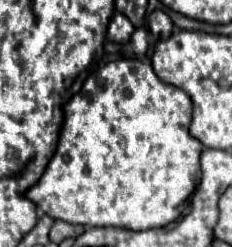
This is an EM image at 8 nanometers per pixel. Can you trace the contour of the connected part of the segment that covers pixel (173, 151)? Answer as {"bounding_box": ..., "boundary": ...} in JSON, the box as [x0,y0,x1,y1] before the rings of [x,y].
{"bounding_box":[26,58,202,230],"boundary":[[[136,58],[108,62],[90,74],[82,90],[64,104],[64,122],[56,152],[38,184],[26,190],[26,198],[54,220],[68,224],[118,226],[128,230],[166,226],[182,214],[200,182],[202,144],[188,134],[190,120],[190,96],[176,86],[164,84],[150,64]]]}

